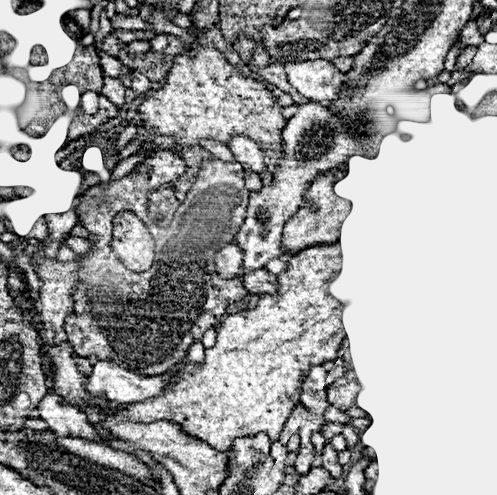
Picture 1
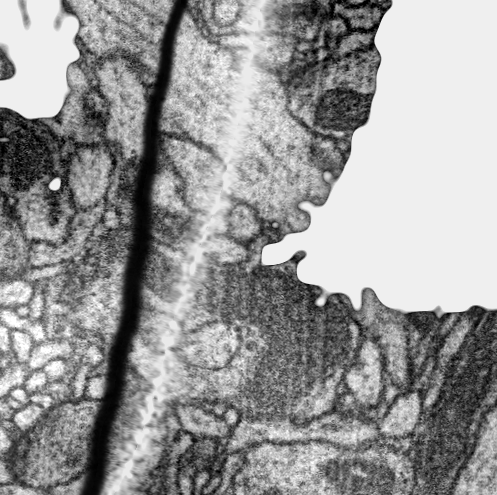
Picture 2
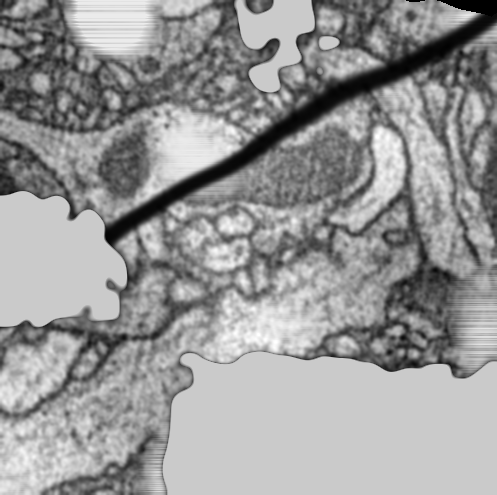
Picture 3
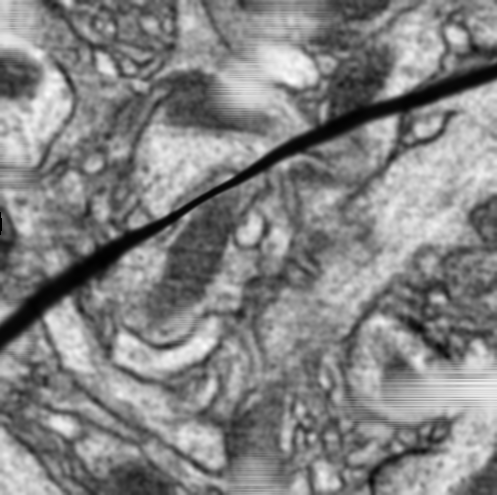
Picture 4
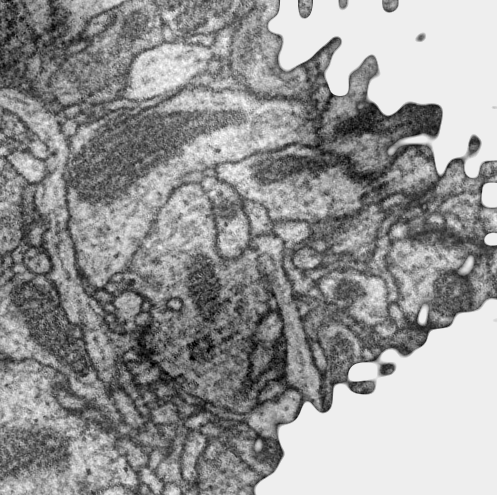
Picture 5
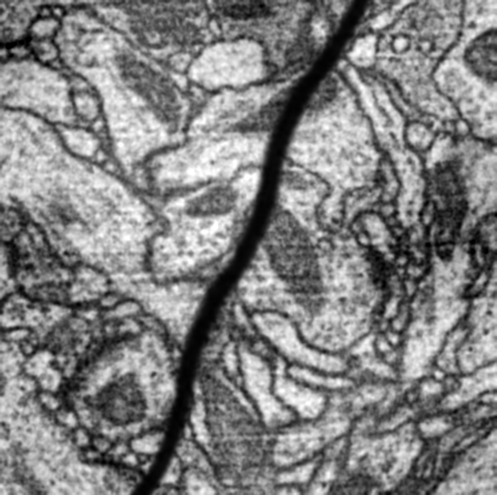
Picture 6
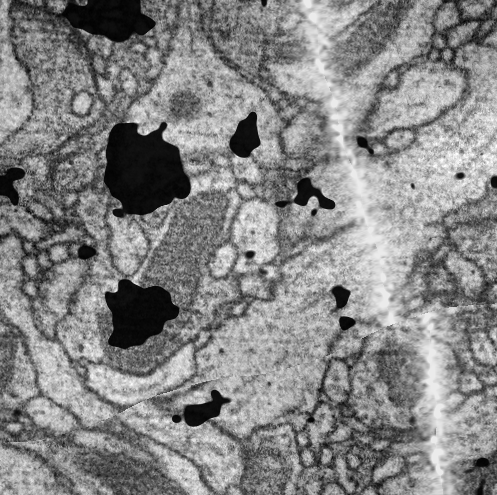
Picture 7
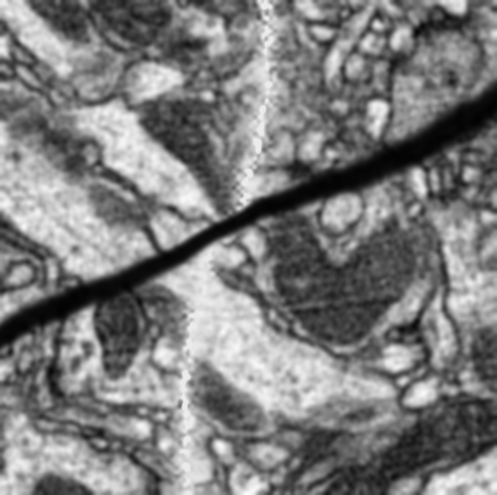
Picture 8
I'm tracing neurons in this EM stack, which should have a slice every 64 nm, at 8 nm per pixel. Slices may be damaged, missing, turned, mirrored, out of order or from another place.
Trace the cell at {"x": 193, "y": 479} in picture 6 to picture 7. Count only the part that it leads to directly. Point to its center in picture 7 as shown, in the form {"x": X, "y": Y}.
{"x": 314, "y": 488}

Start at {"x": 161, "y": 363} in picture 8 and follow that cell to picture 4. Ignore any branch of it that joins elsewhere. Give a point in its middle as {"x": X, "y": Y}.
{"x": 325, "y": 377}

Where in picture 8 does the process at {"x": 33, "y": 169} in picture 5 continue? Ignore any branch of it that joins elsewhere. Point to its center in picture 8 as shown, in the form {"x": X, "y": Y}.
{"x": 373, "y": 122}

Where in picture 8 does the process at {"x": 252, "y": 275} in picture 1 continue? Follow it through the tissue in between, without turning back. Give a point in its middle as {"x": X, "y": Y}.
{"x": 230, "y": 256}

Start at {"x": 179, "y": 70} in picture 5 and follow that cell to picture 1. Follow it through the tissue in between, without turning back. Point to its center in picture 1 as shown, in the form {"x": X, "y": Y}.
{"x": 318, "y": 80}

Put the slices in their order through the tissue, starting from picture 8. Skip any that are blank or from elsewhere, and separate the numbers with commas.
8, 2, 1, 7, 3, 4, 6, 5

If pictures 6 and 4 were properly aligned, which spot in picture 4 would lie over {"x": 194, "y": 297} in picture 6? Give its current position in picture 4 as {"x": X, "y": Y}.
{"x": 337, "y": 279}

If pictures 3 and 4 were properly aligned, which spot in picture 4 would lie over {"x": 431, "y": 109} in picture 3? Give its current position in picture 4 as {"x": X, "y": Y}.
{"x": 80, "y": 383}

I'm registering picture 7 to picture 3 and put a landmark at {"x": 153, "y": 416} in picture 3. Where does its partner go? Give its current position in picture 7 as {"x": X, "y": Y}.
{"x": 426, "y": 212}

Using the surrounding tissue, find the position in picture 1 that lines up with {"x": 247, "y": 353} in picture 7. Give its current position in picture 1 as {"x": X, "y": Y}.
{"x": 255, "y": 350}

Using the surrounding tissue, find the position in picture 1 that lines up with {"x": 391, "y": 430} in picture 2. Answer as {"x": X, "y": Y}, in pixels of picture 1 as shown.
{"x": 51, "y": 407}

